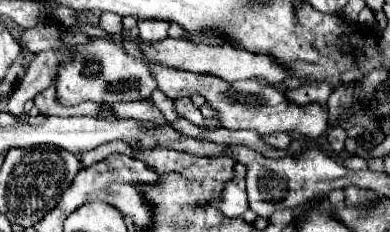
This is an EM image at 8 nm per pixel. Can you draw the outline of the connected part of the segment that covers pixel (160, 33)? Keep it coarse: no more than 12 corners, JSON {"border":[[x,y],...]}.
{"border":[[139,21],[139,41],[167,39],[165,21]]}

